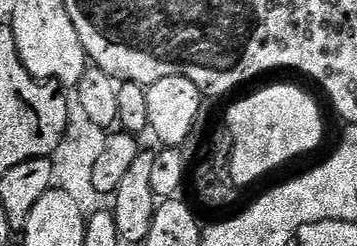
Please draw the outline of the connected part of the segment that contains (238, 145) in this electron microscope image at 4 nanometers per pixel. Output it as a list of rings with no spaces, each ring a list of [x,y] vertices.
[[[276,83],[238,100],[229,109],[228,135],[232,138],[228,173],[237,188],[245,189],[283,163],[310,154],[324,139],[324,119],[319,105],[302,88]]]

